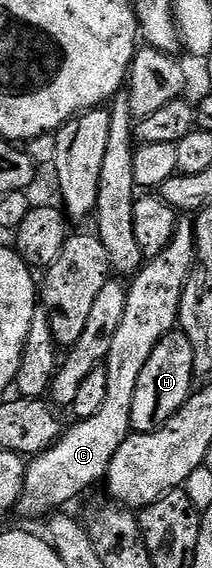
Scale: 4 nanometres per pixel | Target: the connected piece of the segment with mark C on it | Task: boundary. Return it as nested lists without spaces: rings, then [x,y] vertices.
[[[183,218],[176,223],[175,233],[173,238],[169,242],[169,246],[165,246],[165,250],[161,250],[161,254],[150,257],[144,263],[143,267],[135,273],[133,279],[130,281],[127,289],[127,301],[125,302],[125,314],[121,314],[121,326],[117,326],[117,334],[113,334],[113,346],[109,346],[109,354],[105,361],[105,367],[107,370],[107,377],[109,378],[109,394],[105,394],[105,406],[101,406],[101,410],[97,410],[97,414],[93,418],[85,418],[75,422],[75,425],[68,427],[64,431],[63,435],[59,437],[59,440],[49,450],[45,450],[41,455],[34,457],[28,463],[27,473],[25,474],[25,482],[23,483],[23,489],[21,490],[21,498],[17,505],[18,515],[23,516],[43,516],[42,518],[50,517],[52,514],[58,513],[66,504],[71,504],[79,495],[82,494],[86,488],[91,488],[95,483],[102,481],[106,477],[109,466],[113,462],[113,454],[117,454],[117,450],[121,450],[121,442],[125,442],[127,437],[132,435],[133,429],[131,427],[131,415],[133,414],[133,393],[137,390],[137,378],[141,378],[141,370],[145,368],[145,362],[149,362],[149,354],[153,354],[153,350],[161,342],[161,338],[165,338],[170,332],[176,331],[179,323],[179,307],[181,306],[181,294],[183,293],[183,287],[185,282],[189,278],[191,268],[195,264],[195,222],[191,218]]]

